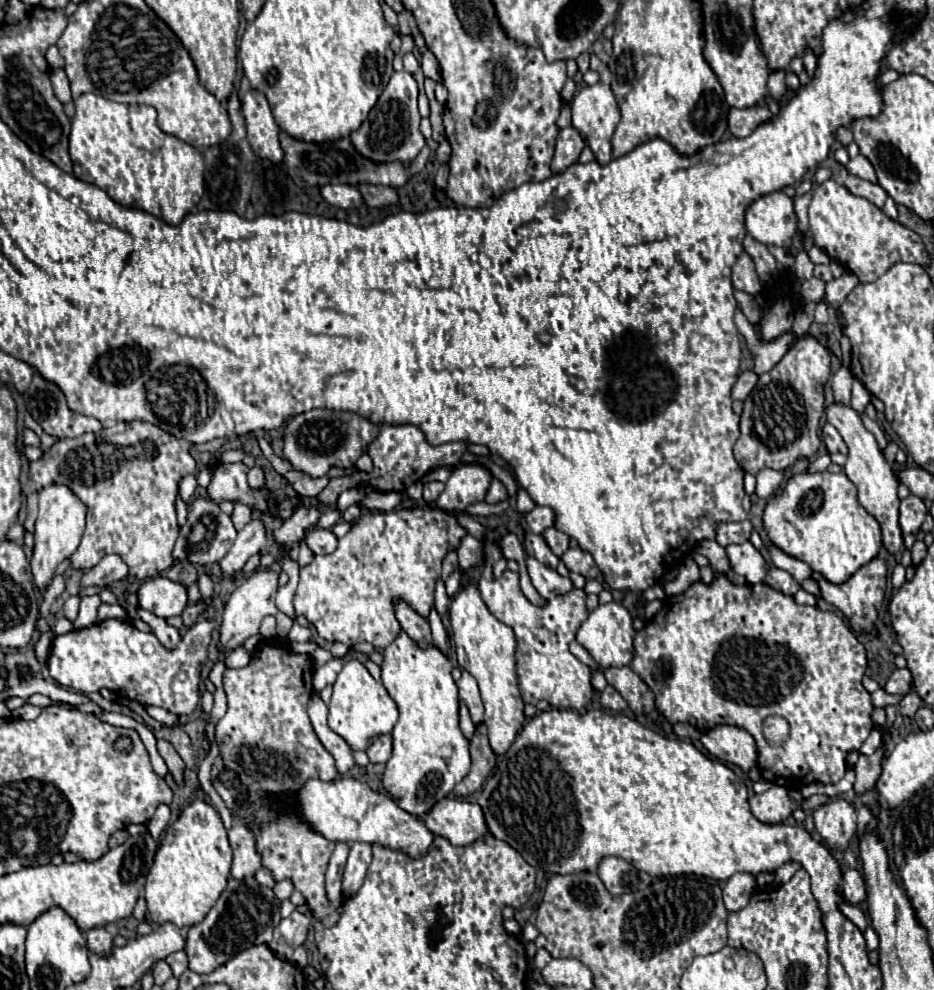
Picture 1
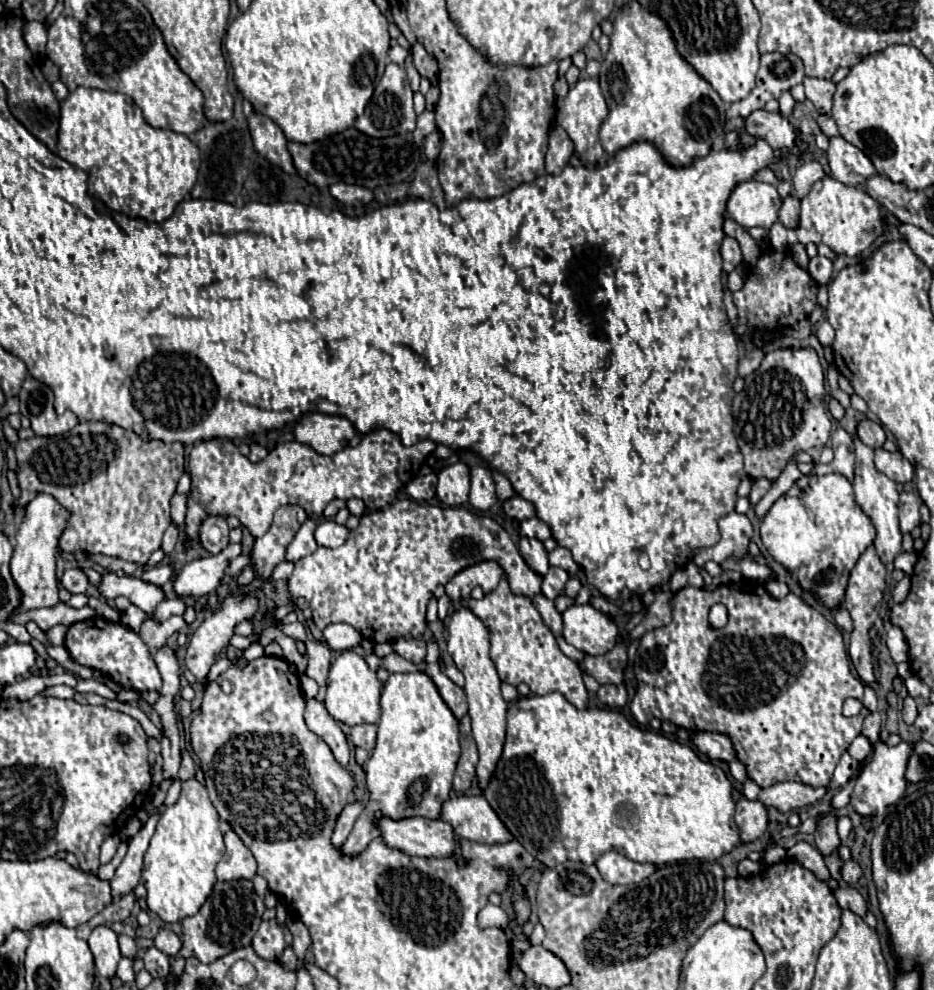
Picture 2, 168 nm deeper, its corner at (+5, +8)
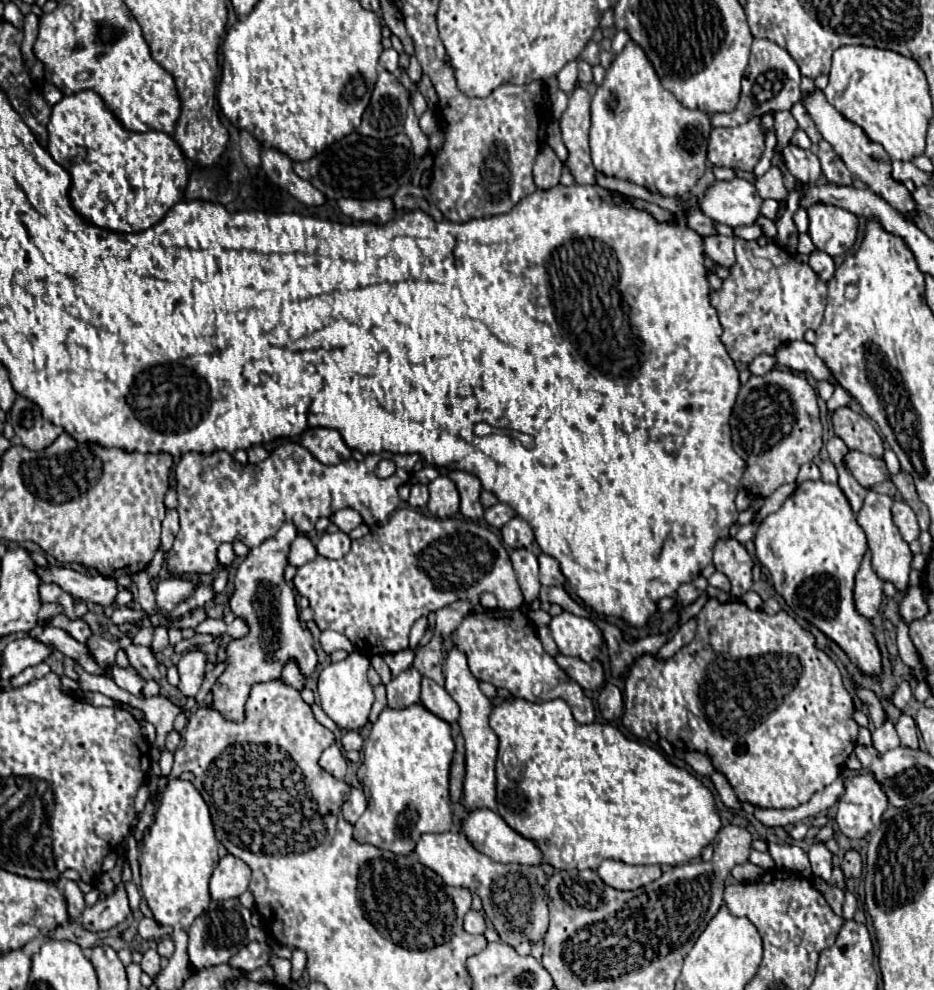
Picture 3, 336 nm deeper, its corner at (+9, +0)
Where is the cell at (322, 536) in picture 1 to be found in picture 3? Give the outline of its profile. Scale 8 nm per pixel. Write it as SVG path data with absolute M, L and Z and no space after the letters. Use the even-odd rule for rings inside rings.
M325 532L319 538L319 542L315 544L315 548L325 558L341 558L349 552L349 544L351 544L351 540L345 532L335 532L335 534Z

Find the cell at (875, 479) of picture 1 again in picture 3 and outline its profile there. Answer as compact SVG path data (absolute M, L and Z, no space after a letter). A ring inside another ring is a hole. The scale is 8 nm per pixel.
M867 490L865 502L863 502L861 510L857 512L857 522L859 522L859 526L867 534L869 550L873 552L873 570L877 572L877 576L881 580L893 582L899 592L905 592L907 578L909 578L909 572L911 572L911 558L913 558L913 554L909 550L909 544L901 538L897 526L893 524L891 506L893 506L893 498L889 498L885 494L879 494L875 490Z

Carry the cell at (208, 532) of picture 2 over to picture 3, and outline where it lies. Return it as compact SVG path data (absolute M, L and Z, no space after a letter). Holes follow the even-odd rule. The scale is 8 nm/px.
M221 544L221 546L217 548L217 558L219 558L219 564L223 564L223 566L231 564L231 562L235 560L233 546L231 546L231 544Z

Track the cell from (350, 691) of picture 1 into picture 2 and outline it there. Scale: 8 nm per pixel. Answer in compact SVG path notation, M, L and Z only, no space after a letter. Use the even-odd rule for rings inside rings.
M347 650L331 664L329 676L327 676L325 708L337 722L343 722L347 726L357 726L357 724L365 724L365 722L375 724L377 718L381 716L379 696L381 696L381 682L377 680L375 672L369 670L363 656Z

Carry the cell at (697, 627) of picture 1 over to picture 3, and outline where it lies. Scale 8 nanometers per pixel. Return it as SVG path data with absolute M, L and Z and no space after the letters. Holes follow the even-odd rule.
M709 598L707 606L697 614L697 638L693 640L693 644L683 646L667 660L657 658L655 654L643 654L633 662L629 676L625 680L623 726L629 732L633 732L637 738L647 738L647 734L651 730L657 730L657 734L661 738L667 738L669 742L681 742L683 750L697 750L697 752L707 754L713 760L715 770L719 770L727 776L729 784L733 786L733 790L741 802L749 802L749 804L761 806L761 808L793 808L793 806L807 802L817 790L829 786L839 776L839 772L845 768L845 760L855 748L853 740L857 740L857 730L859 730L859 724L851 718L853 712L855 712L853 698L843 686L839 668L823 650L819 650L815 646L813 634L809 630L801 628L795 618L791 618L783 610L769 616L763 610L749 610L743 602L737 602L737 600L729 600L729 602L721 604L717 598Z

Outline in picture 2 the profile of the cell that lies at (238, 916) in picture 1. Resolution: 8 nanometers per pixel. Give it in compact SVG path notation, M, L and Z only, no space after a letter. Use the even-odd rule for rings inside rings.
M251 880L217 882L213 886L211 896L201 906L201 910L195 916L181 920L181 928L183 928L181 956L185 956L185 958L195 956L203 964L209 964L209 962L213 962L237 948L249 946L253 940L253 934L257 932L257 928L261 924L263 912L265 912L263 898L255 894Z

